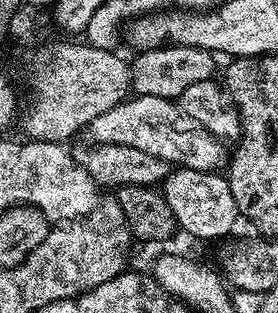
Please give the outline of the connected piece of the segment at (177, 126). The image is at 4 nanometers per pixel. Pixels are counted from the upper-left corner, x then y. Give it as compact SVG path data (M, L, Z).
M133 95L111 107L111 111L103 111L99 119L90 123L87 136L90 142L98 145L136 147L139 151L147 151L147 155L168 161L170 166L183 169L217 171L227 161L226 142L222 138L207 131L199 122L191 119L191 115L183 113L176 100L153 95Z

